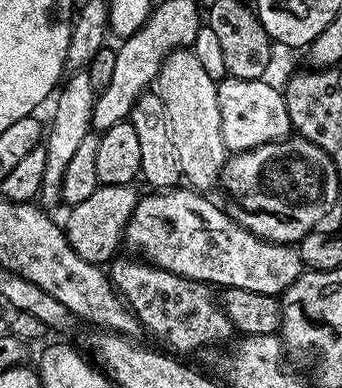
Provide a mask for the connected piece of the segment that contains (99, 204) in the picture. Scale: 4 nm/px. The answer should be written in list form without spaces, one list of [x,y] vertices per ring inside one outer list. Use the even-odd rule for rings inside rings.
[[[101,185],[88,199],[83,199],[83,203],[68,210],[69,218],[63,221],[63,230],[70,245],[76,248],[79,259],[100,266],[114,260],[113,252],[117,245],[119,249],[125,235],[125,225],[139,200],[139,193],[135,190],[133,185]]]

